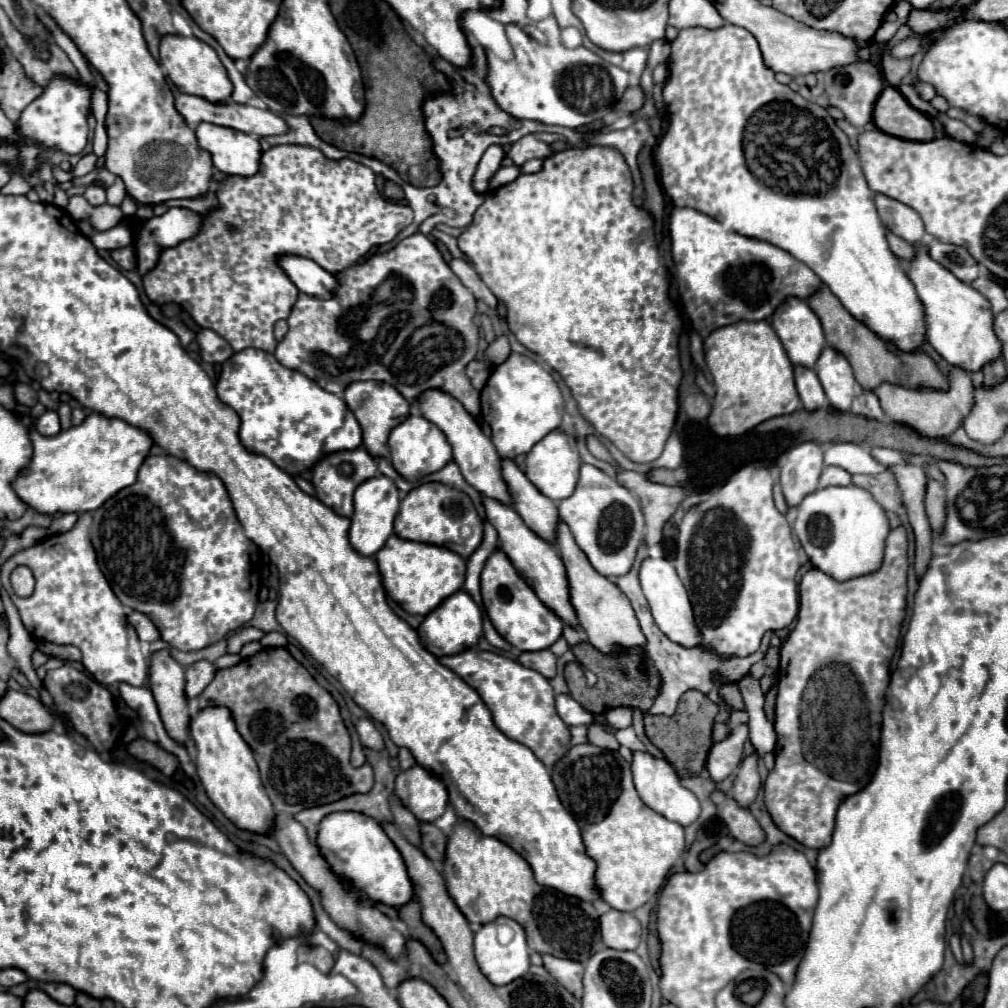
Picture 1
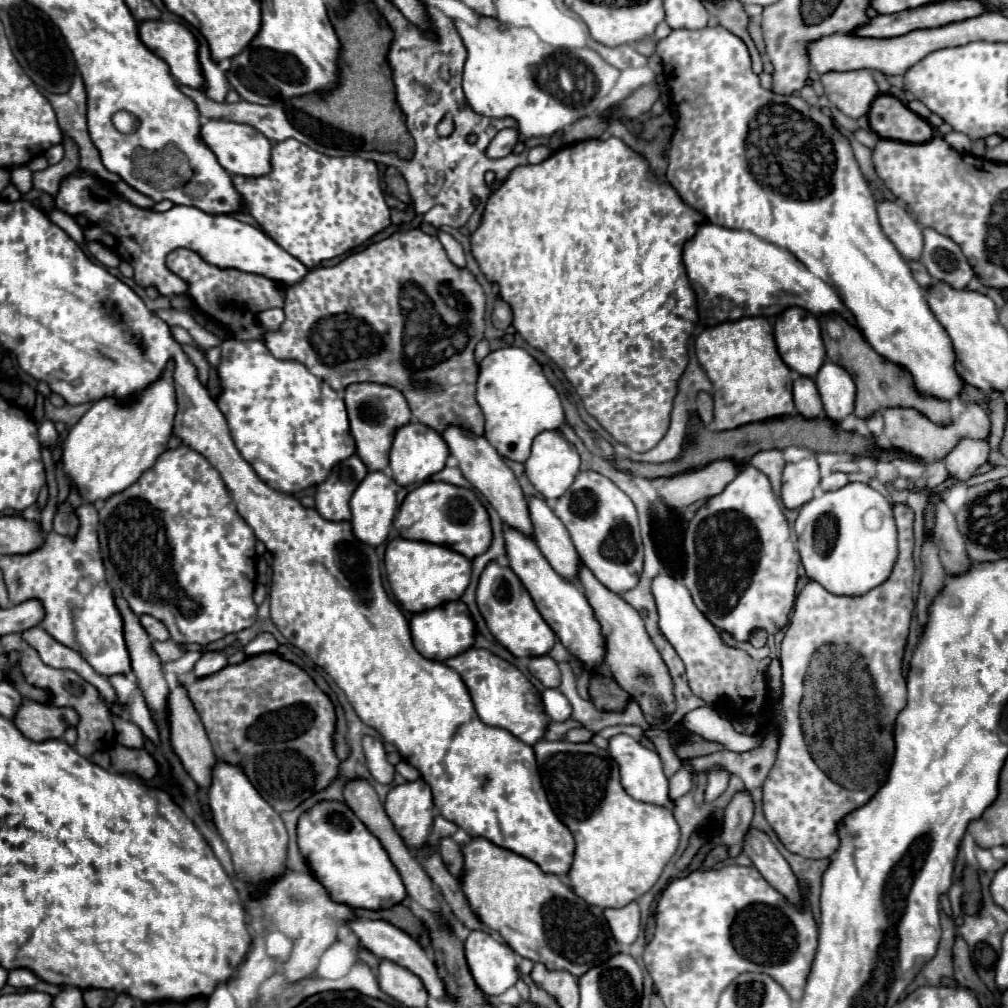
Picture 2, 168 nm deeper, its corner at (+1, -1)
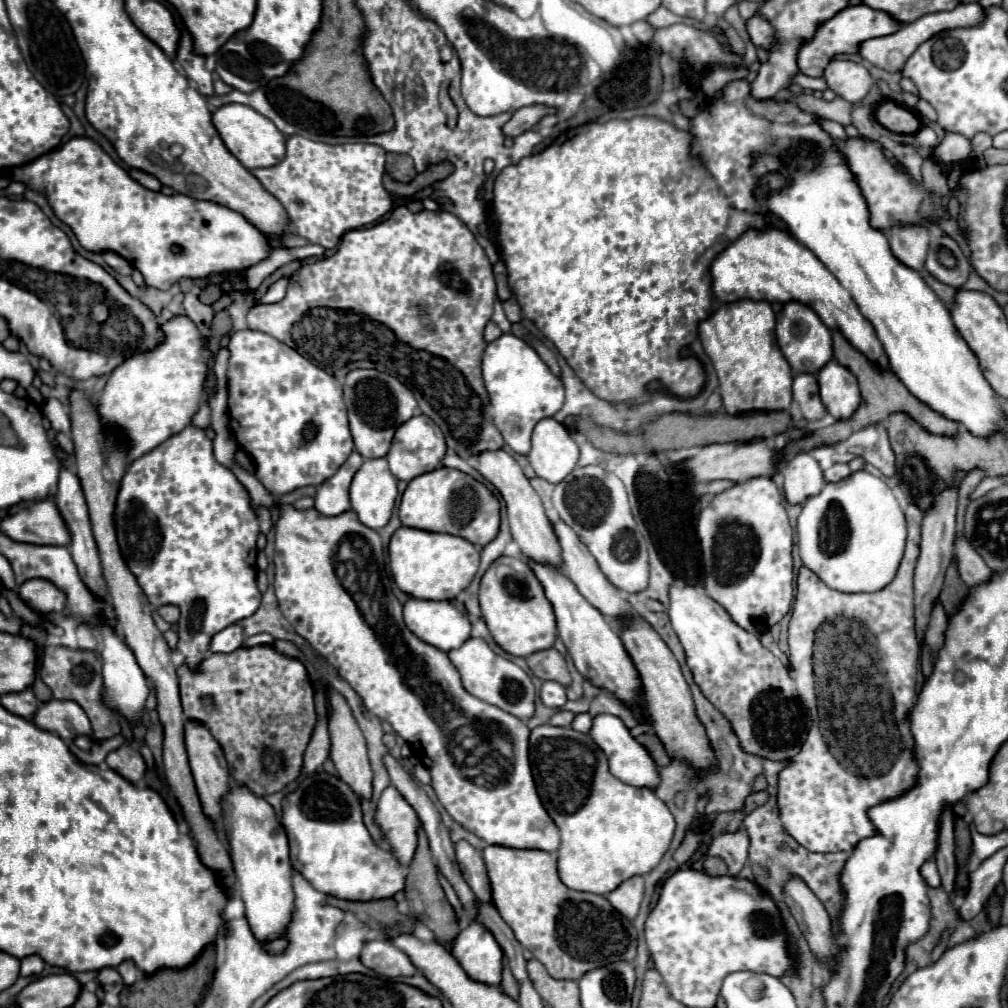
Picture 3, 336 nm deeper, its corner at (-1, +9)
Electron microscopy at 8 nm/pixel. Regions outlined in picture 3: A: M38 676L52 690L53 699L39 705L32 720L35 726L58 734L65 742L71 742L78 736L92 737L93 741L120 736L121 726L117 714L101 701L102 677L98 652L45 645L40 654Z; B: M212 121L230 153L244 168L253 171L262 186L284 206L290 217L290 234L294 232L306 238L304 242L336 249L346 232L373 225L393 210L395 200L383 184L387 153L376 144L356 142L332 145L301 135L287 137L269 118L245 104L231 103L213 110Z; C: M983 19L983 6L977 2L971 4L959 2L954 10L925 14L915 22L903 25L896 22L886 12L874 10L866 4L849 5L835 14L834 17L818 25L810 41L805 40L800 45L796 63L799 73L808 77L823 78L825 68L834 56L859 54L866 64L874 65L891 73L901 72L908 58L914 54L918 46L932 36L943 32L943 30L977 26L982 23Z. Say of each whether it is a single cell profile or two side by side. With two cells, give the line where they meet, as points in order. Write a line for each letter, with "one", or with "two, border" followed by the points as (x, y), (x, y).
A: two, border (53, 699), (74, 701), (88, 718), (91, 736)
B: two, border (287, 137), (286, 153), (280, 161), (274, 165), (258, 167), (252, 170)
C: two, border (900, 24), (892, 33), (865, 40), (859, 46), (859, 53)

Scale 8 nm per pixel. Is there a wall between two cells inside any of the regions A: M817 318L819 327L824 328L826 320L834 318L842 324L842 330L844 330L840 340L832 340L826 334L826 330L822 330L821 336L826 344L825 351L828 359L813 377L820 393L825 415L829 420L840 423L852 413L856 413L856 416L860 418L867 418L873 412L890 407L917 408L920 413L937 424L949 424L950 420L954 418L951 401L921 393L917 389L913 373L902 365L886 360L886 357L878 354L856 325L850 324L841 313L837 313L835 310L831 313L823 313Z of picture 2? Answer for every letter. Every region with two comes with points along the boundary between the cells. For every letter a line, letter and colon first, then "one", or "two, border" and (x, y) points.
A: two, border (827, 361), (840, 364), (852, 377), (856, 388), (854, 396), (855, 412)

